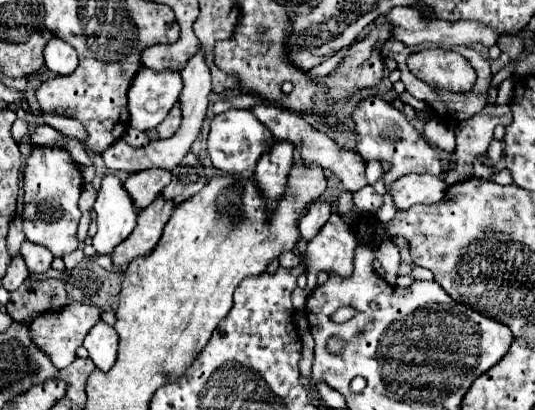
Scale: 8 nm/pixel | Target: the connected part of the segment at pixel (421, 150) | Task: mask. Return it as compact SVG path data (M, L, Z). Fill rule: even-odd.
M368 97L364 99L358 109L354 111L354 123L356 123L356 143L358 143L358 153L362 155L364 161L368 159L378 159L378 161L388 161L392 167L388 175L384 175L386 183L386 195L384 195L384 205L376 213L376 219L380 223L388 223L394 217L394 205L388 193L388 187L392 181L396 181L402 175L408 173L430 173L430 175L442 175L442 159L440 153L428 145L428 141L410 125L410 121L404 117L402 111L398 111L394 105L388 105L386 101L378 97Z

